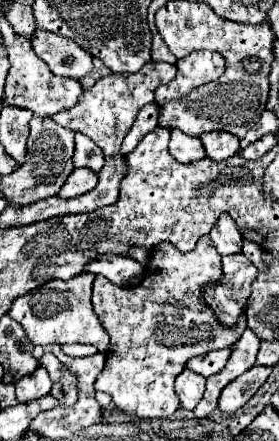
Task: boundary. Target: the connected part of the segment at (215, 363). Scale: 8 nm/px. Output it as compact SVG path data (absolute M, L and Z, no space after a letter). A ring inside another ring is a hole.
M221 349L221 351L211 351L211 353L205 353L203 357L193 357L185 363L187 369L203 375L203 377L211 377L219 371L223 371L223 367L227 365L231 357L231 349Z

